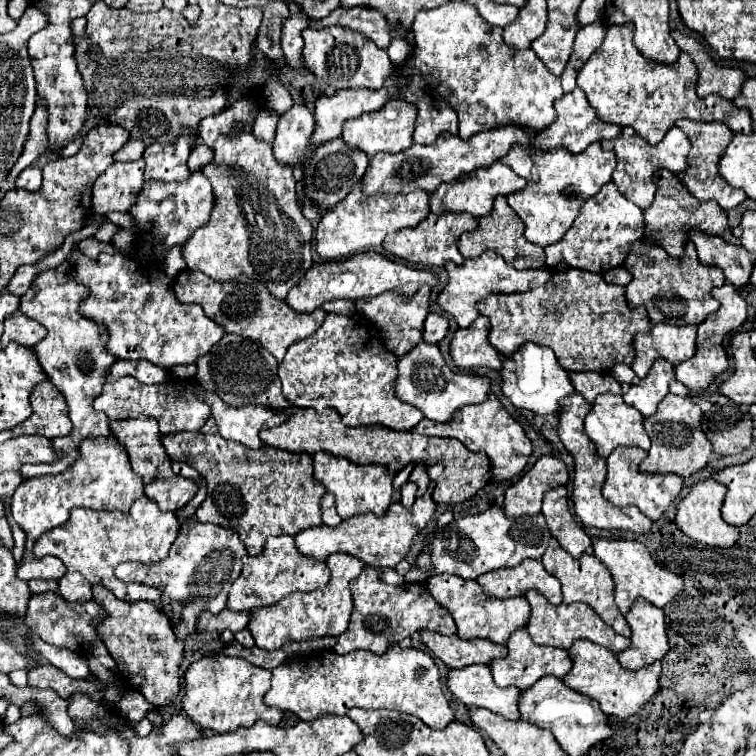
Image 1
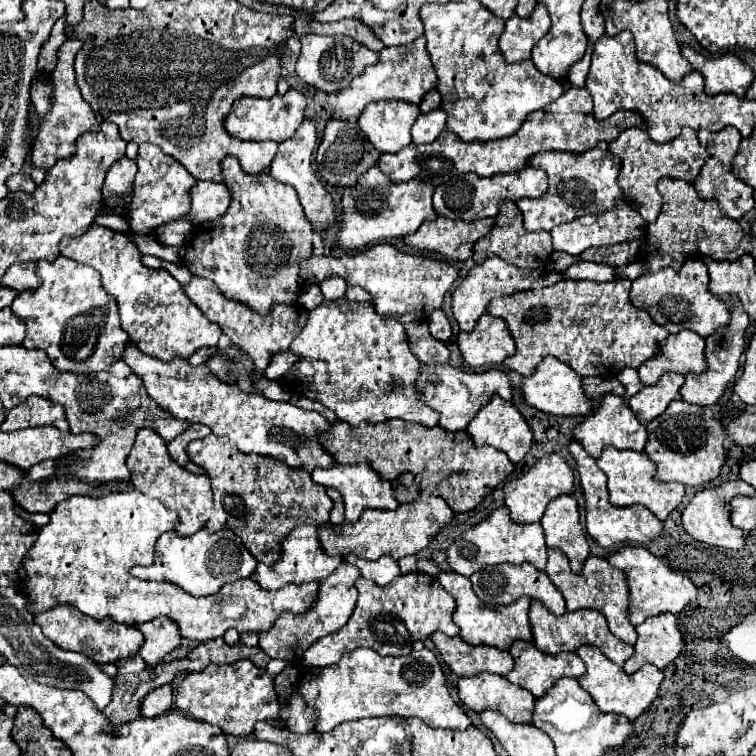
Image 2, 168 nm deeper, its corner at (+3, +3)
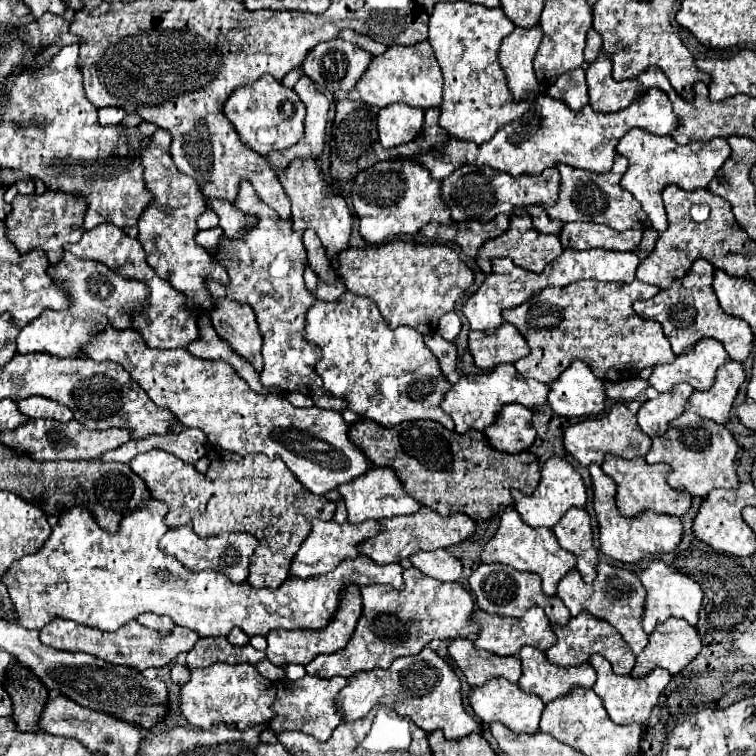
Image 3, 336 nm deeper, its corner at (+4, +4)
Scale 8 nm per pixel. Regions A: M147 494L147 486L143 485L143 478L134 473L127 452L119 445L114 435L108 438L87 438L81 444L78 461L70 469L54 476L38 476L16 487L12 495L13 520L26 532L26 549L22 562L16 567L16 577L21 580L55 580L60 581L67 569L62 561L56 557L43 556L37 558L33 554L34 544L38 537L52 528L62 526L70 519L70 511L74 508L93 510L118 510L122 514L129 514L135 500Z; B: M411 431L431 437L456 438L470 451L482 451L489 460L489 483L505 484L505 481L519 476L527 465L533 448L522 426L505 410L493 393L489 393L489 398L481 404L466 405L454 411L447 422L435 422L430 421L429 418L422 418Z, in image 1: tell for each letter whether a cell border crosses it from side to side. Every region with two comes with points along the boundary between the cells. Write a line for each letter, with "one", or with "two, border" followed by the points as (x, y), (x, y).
A: one
B: one

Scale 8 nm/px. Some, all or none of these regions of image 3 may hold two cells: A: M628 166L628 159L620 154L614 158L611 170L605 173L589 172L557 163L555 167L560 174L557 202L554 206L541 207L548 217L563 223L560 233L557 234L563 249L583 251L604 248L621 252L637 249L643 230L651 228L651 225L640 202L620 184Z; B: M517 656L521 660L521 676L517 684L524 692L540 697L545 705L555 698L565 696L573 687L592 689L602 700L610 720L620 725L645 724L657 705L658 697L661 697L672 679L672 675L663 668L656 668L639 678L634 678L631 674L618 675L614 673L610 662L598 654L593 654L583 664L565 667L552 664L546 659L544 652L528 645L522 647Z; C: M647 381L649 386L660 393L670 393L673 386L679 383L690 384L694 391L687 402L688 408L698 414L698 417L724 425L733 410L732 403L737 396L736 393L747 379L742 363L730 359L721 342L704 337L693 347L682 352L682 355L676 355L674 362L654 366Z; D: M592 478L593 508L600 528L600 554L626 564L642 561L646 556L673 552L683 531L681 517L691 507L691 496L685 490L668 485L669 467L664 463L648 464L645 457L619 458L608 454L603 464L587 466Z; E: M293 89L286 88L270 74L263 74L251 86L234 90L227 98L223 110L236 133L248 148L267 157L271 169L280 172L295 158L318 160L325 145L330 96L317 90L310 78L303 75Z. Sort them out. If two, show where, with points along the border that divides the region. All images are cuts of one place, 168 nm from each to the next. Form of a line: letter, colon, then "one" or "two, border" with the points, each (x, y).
A: two, border (563, 223), (569, 221), (590, 221), (618, 230), (637, 228), (642, 231)
B: two, border (588, 661), (596, 674), (591, 688)
C: two, border (731, 359), (722, 363), (715, 370), (713, 381), (709, 388), (694, 389)
D: two, border (601, 464), (614, 482), (614, 504), (621, 513), (633, 516), (647, 508), (680, 517)
E: two, border (293, 89), (305, 107), (303, 135), (294, 145), (285, 149), (271, 151), (265, 155)

